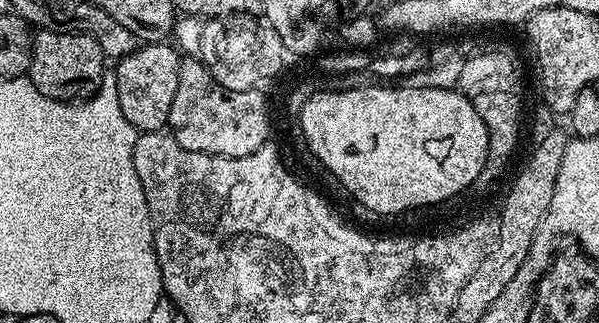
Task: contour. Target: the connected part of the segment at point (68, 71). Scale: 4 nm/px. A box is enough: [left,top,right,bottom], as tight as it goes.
[28,29,108,101]

